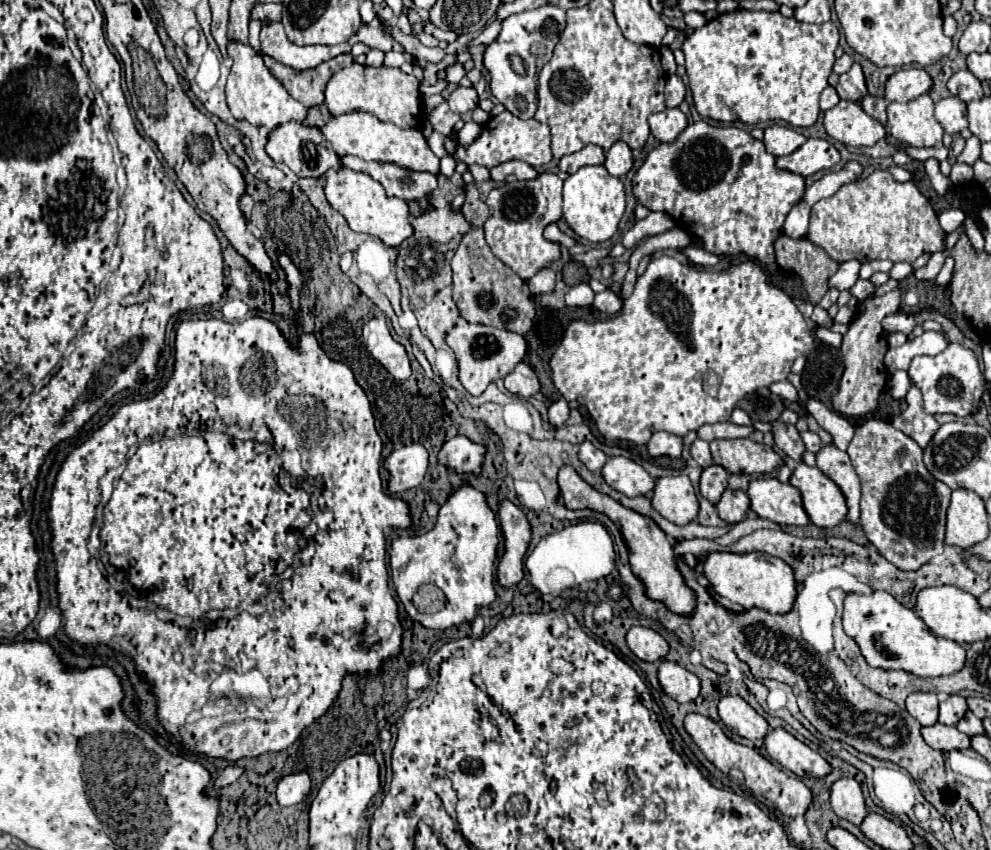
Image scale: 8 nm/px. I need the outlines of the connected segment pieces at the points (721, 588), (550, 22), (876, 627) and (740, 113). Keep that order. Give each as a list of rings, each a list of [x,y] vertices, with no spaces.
[[[710,552],[704,558],[702,574],[710,582],[710,586],[724,598],[742,608],[762,608],[772,614],[784,614],[792,608],[796,598],[794,586],[794,572],[792,568],[766,552],[748,552],[748,554],[734,554],[734,552]]]
[[[544,4],[536,10],[512,14],[502,20],[498,38],[486,46],[484,68],[490,74],[490,92],[518,118],[532,118],[538,108],[536,82],[540,68],[552,58],[554,46],[566,26],[566,10],[554,4]]]
[[[872,590],[870,594],[848,592],[844,600],[844,632],[856,640],[862,656],[872,668],[904,670],[916,676],[944,676],[958,672],[964,666],[966,650],[954,640],[946,640],[928,630],[928,626],[914,614],[914,610],[902,606],[892,594],[884,590]]]
[[[734,10],[734,12],[726,12],[726,14],[718,14],[716,18],[712,18],[706,26],[694,30],[692,36],[688,36],[682,44],[684,56],[686,56],[686,74],[690,80],[690,90],[694,96],[694,106],[698,110],[700,116],[704,118],[712,118],[718,122],[746,122],[746,124],[760,124],[760,122],[770,122],[770,120],[784,120],[790,126],[798,128],[798,126],[812,126],[818,118],[818,96],[820,92],[828,86],[828,76],[832,74],[832,66],[834,66],[834,50],[838,48],[838,28],[834,22],[824,22],[824,24],[804,24],[798,22],[794,18],[784,18],[778,12],[748,12],[748,10]]]

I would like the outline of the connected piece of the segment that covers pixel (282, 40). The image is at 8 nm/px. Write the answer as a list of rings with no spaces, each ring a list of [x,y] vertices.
[[[282,22],[262,26],[260,44],[262,44],[264,54],[268,54],[274,60],[278,60],[280,64],[286,64],[286,66],[296,68],[296,70],[314,68],[316,64],[320,64],[324,60],[330,60],[342,52],[350,52],[348,42],[336,44],[336,46],[322,46],[322,44],[296,46],[286,38]]]

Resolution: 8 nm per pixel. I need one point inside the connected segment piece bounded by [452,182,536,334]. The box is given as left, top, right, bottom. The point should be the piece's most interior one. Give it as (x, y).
(486, 291)

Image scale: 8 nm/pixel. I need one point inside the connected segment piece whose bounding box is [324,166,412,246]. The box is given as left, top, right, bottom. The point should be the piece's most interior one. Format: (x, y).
(362, 201)

